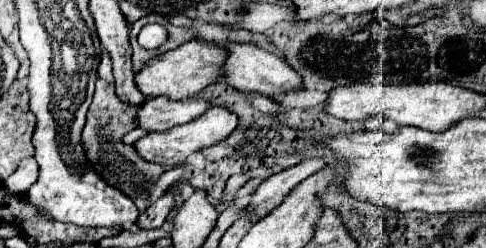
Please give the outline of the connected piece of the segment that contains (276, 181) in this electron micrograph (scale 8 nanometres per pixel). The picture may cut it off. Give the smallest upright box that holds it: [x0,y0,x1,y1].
[249,157,325,219]

